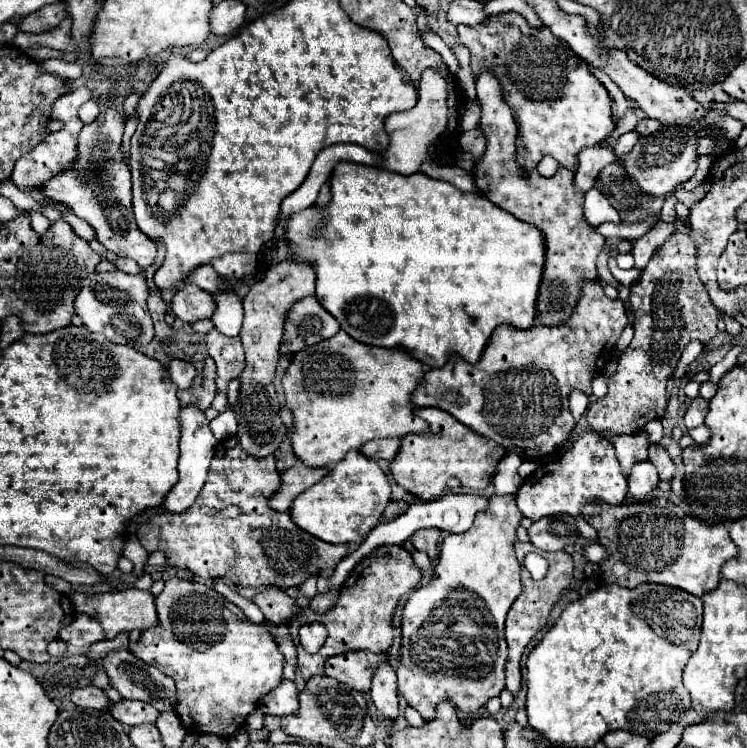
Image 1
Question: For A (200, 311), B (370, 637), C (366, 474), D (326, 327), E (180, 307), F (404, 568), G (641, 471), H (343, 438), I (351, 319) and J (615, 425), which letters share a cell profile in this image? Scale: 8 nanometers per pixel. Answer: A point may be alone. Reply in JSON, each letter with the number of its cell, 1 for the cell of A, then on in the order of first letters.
{"A":1,"B":2,"C":3,"D":4,"E":1,"F":2,"G":5,"H":6,"I":7,"J":8}

